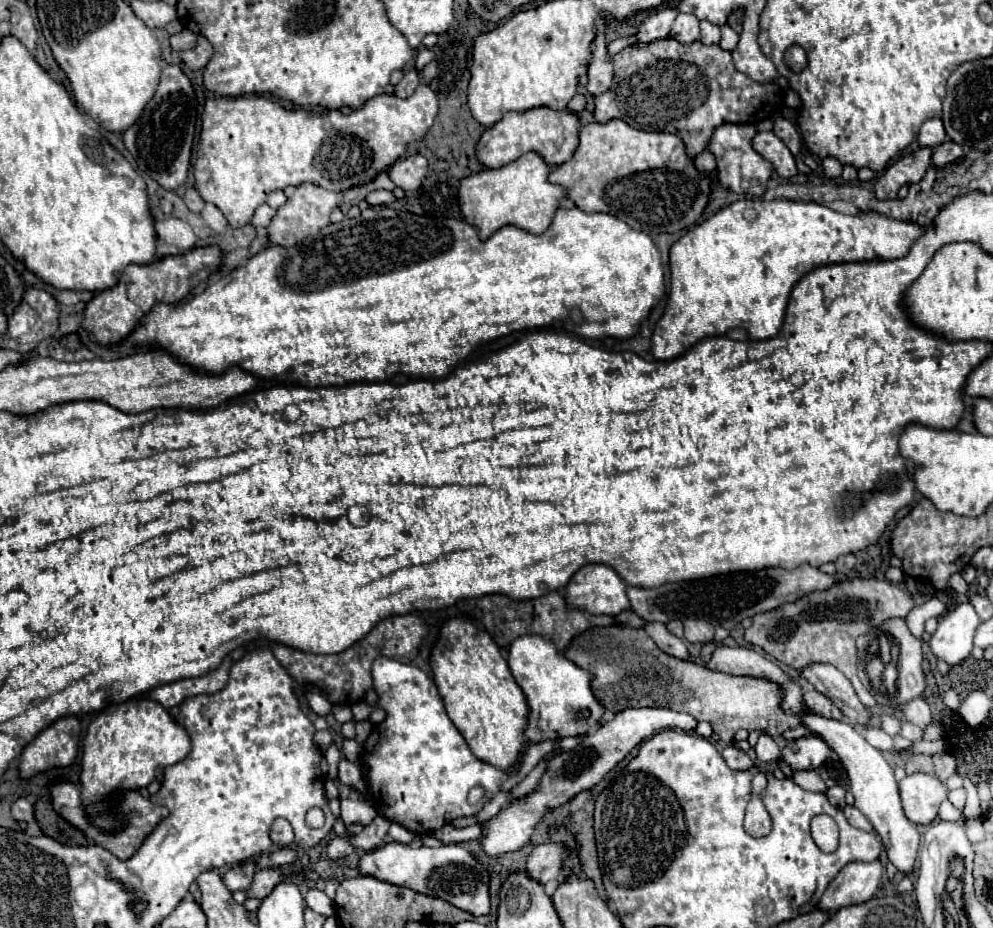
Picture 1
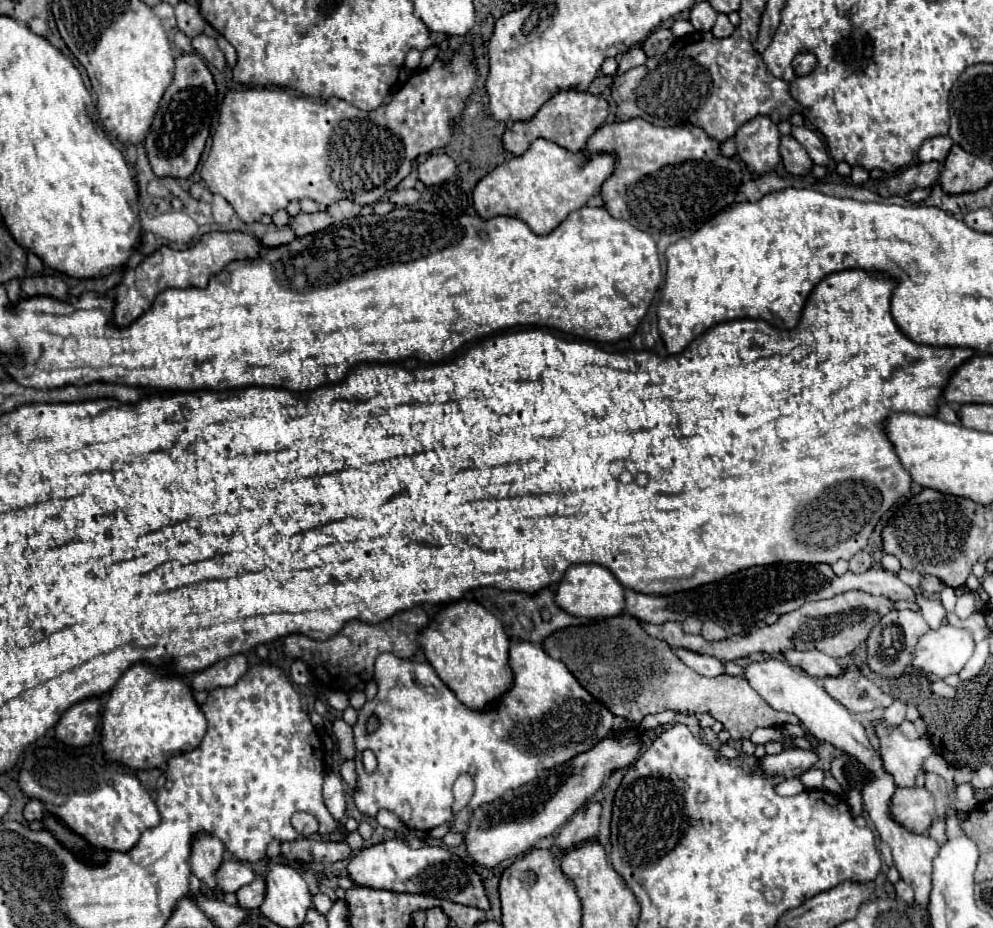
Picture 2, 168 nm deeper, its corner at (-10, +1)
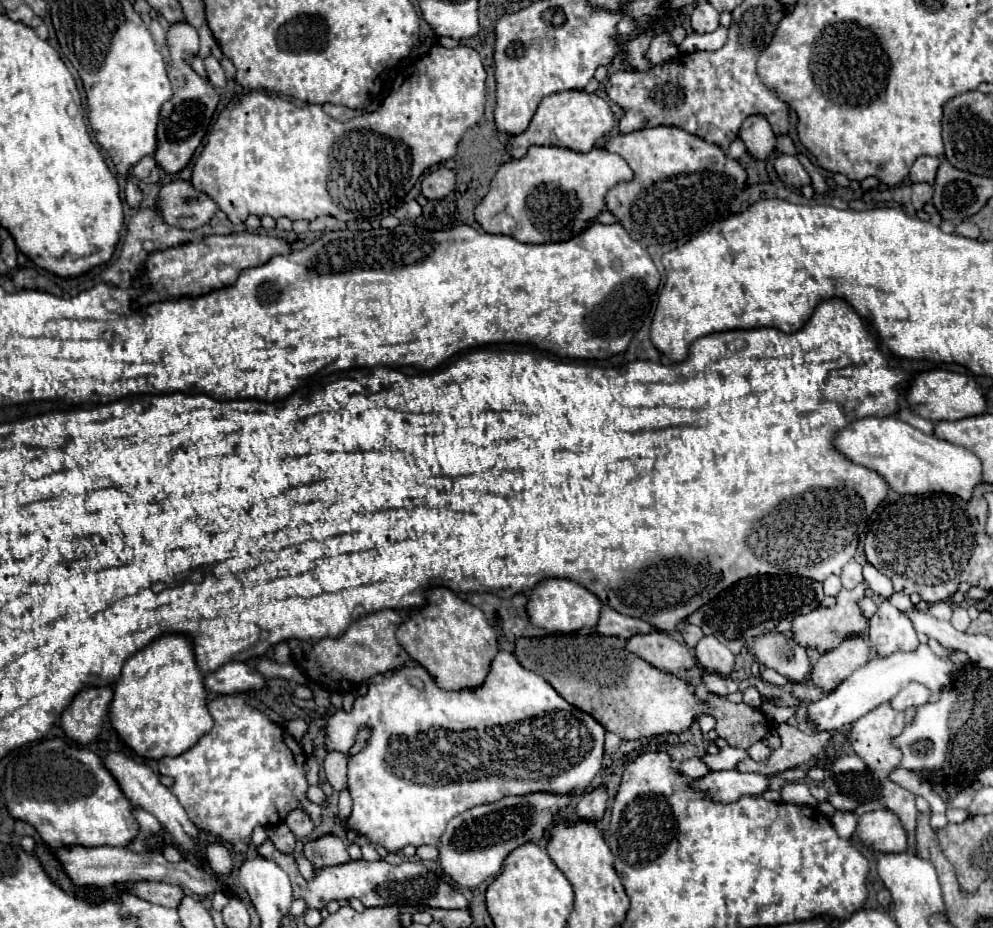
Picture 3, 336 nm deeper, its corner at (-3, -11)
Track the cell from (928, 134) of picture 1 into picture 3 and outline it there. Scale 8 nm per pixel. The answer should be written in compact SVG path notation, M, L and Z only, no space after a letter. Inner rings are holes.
M920 157L914 161L910 169L910 181L912 183L934 183L936 171L938 171L940 159L938 157Z

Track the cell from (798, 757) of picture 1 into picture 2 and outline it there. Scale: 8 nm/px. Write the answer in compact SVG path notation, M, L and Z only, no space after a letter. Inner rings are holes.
M797 747L783 749L777 755L765 755L759 759L759 767L769 777L799 777L817 761L815 751L803 751Z

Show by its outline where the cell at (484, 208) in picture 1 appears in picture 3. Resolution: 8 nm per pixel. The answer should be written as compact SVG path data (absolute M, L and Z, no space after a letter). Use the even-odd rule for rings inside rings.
M532 145L522 159L504 163L490 183L490 191L476 205L474 217L486 233L510 235L520 243L566 241L586 229L604 209L608 189L634 177L628 163L606 149L574 153L560 147Z

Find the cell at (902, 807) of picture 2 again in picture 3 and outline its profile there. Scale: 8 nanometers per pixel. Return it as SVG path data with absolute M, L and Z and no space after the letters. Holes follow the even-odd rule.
M888 809L864 813L858 819L856 835L864 847L880 853L902 853L908 849L908 831L904 831L900 817Z

